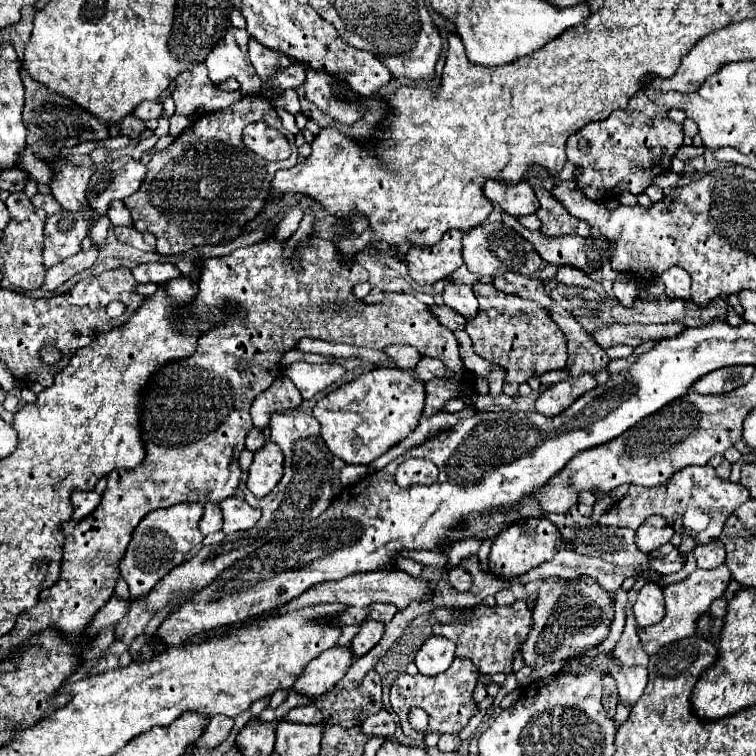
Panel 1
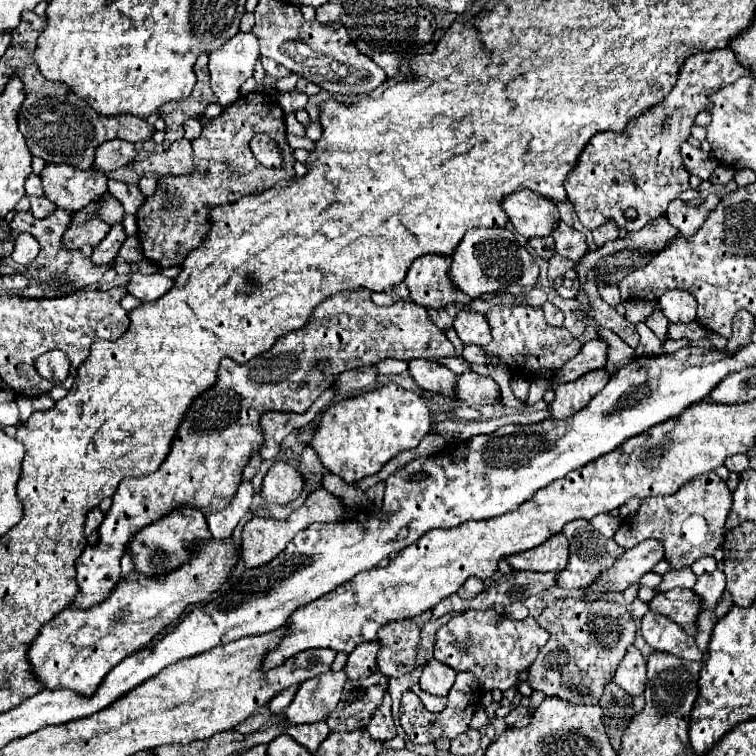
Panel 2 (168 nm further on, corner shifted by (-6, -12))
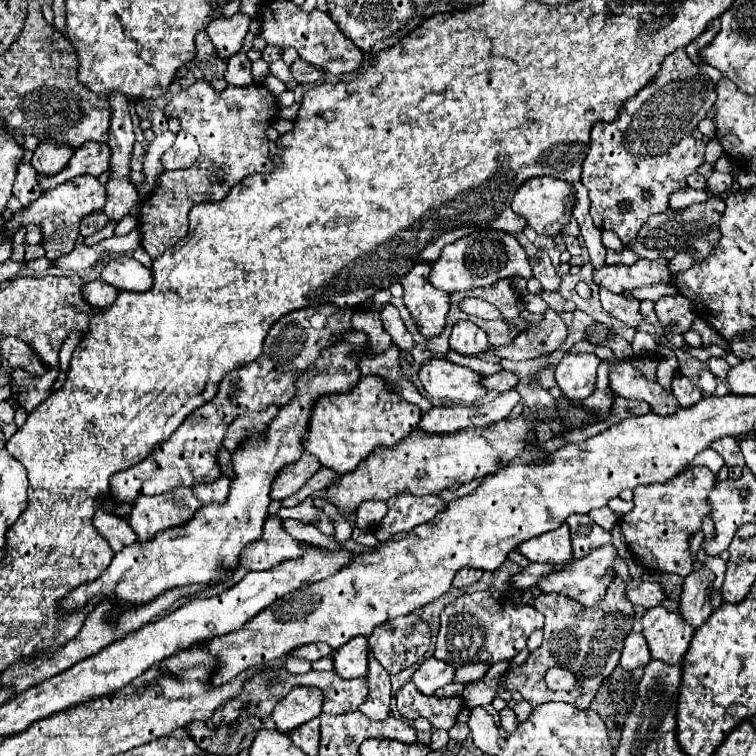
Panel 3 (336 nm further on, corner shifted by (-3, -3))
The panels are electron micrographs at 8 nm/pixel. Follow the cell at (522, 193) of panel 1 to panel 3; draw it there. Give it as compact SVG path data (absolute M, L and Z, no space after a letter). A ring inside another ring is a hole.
M533 177L523 183L513 199L513 211L521 217L525 217L527 225L535 229L539 235L555 237L565 225L567 217L571 217L571 187L567 187L565 181L555 177Z

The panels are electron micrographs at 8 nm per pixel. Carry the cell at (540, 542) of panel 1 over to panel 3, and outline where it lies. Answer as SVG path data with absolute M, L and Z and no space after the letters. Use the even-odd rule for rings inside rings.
M563 523L557 531L549 531L539 539L521 543L517 551L531 563L565 563L571 559L571 537L569 527Z

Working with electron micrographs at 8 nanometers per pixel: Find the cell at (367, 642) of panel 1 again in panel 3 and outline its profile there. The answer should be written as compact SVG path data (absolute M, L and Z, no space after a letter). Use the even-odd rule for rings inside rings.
M365 637L351 639L351 643L345 643L335 651L333 657L335 673L343 679L361 677L367 673L367 657L369 657L367 639Z

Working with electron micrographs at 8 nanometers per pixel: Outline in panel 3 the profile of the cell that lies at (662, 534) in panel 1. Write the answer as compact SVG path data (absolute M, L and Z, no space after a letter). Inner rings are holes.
M613 545L599 547L599 549L591 551L591 555L571 563L567 569L557 571L555 575L547 575L547 577L539 579L539 587L543 589L543 593L563 593L563 595L569 595L571 599L579 601L581 605L591 607L591 605L599 603L605 597L609 583L615 579L613 563L615 563L617 557L619 557L619 551Z

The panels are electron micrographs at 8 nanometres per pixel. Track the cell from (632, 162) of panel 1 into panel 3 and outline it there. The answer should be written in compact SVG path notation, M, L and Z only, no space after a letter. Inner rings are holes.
M679 49L663 61L655 83L643 87L639 95L625 103L617 121L595 123L581 173L581 183L589 189L595 227L615 231L627 245L649 215L669 209L669 195L685 189L687 177L705 163L705 143L693 139L691 129L695 129L713 107L713 85L701 67L691 63L685 49ZM621 201L631 201L633 209L621 213Z

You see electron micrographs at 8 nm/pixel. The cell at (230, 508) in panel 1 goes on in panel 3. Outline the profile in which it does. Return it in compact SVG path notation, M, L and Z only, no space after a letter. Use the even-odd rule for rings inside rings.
M269 515L263 527L263 537L243 551L241 565L251 571L261 571L273 567L275 563L295 559L301 555L297 541L283 529L283 521L277 515Z

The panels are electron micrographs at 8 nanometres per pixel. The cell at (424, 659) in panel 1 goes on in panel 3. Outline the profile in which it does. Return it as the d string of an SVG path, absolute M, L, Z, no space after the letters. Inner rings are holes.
M429 657L421 663L421 667L413 673L413 683L423 695L433 695L439 687L445 687L451 683L455 673L455 667L451 663L443 663L435 657Z

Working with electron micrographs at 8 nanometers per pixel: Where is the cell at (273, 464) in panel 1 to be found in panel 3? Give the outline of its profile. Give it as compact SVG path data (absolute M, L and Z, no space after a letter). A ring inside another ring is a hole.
M305 453L299 461L285 465L277 473L277 477L271 485L271 499L281 501L289 495L295 495L319 467L321 465L317 463L317 459L311 453Z

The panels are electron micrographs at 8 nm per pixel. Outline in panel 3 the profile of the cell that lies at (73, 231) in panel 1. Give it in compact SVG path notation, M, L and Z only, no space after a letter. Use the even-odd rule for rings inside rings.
M91 213L91 215L87 215L87 217L83 217L81 219L81 225L79 225L79 233L83 235L83 237L89 237L89 235L93 235L95 231L99 231L99 229L103 229L107 225L107 215L101 215L101 213Z

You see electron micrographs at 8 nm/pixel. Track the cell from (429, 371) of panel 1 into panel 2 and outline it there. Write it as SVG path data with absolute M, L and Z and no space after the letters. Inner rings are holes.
M464 372L456 382L458 400L478 406L478 404L496 404L500 402L500 388L492 378L480 376L476 372Z

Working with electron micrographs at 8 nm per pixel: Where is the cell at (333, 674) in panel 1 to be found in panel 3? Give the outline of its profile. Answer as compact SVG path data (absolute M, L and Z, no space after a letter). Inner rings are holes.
M293 687L273 711L273 721L277 723L277 729L289 733L293 727L299 727L313 717L319 717L323 699L325 697L319 687Z

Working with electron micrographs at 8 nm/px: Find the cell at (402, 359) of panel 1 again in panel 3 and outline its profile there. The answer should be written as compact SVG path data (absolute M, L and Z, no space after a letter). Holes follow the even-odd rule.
M431 357L419 369L419 381L431 399L449 399L471 405L487 391L479 387L481 373L455 365L445 357Z

